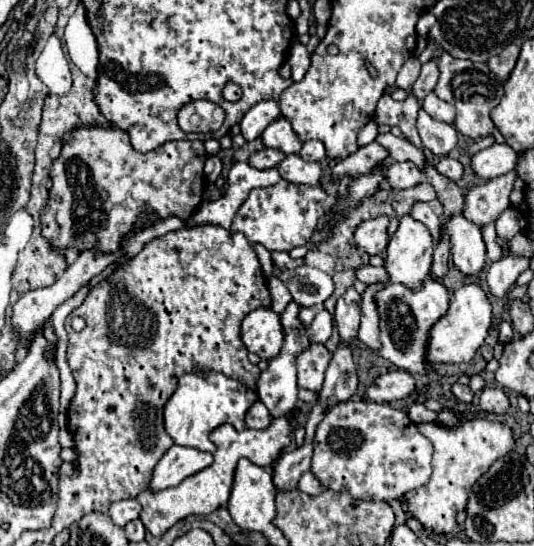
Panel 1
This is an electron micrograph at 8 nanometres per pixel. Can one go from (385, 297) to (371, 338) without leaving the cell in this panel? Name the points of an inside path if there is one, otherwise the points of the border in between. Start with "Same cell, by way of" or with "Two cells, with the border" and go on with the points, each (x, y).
Two cells, with the border (379, 350), (382, 347), (382, 343), (379, 339), (379, 314), (377, 307), (375, 307), (374, 296), (380, 288), (383, 288), (385, 286), (385, 283)

